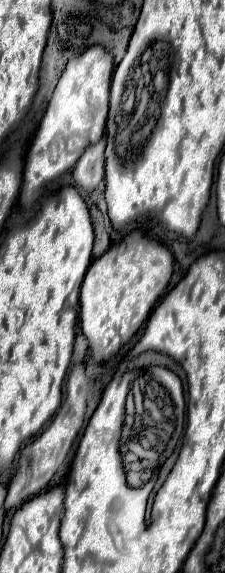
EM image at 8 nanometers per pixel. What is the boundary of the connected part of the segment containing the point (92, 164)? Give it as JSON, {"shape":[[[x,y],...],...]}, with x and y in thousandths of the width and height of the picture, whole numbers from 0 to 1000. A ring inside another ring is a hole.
{"shape":[[[453,241],[436,251],[382,258],[320,297],[338,321],[382,335],[427,332],[436,321],[462,314],[462,255],[471,244]]]}

